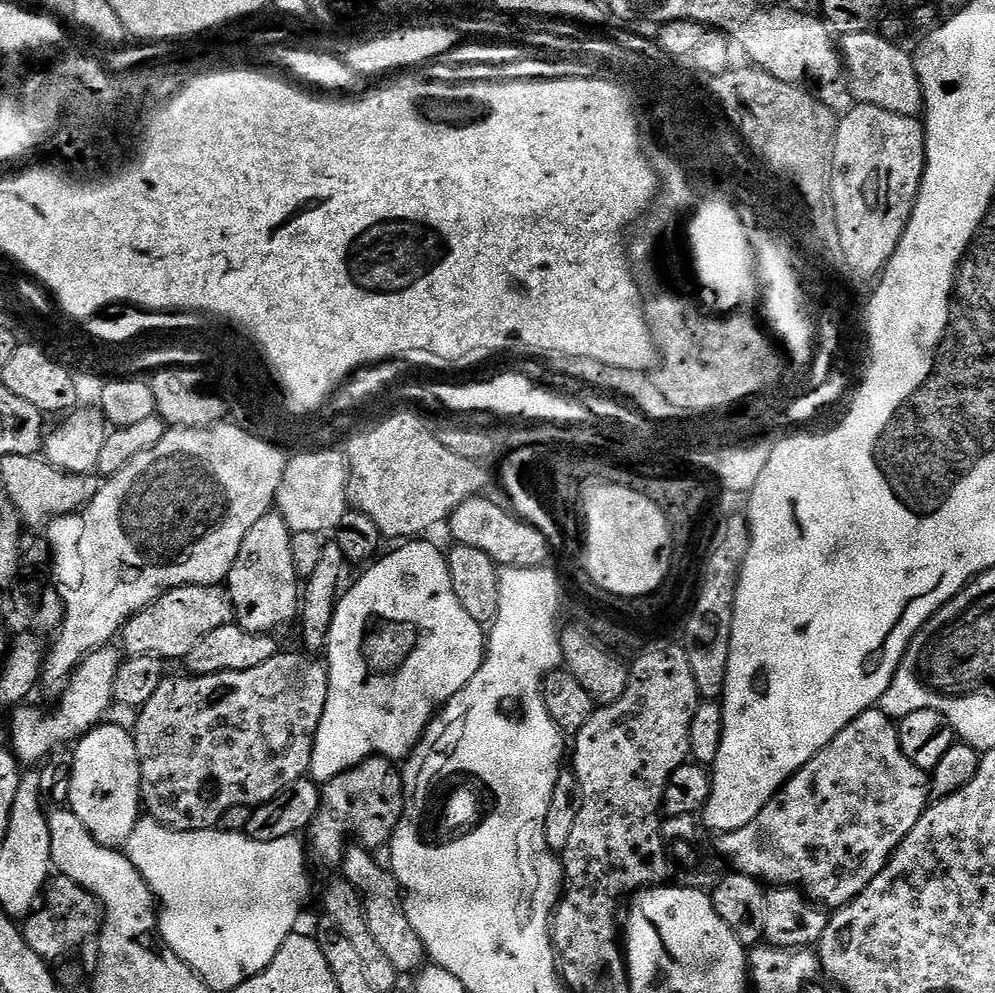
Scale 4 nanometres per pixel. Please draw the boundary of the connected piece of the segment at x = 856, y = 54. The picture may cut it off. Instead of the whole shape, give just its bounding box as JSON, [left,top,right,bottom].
[838,30,924,117]

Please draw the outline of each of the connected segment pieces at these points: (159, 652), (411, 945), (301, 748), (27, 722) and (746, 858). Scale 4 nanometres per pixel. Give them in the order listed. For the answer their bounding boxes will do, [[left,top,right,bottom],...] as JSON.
[[122,584,234,662],[342,846,426,973],[134,650,328,832],[10,646,122,766],[716,707,929,910]]

